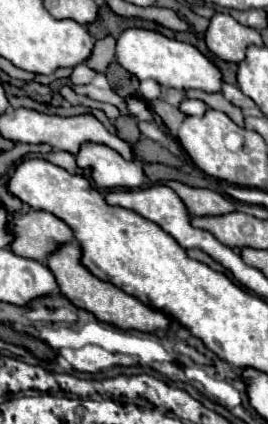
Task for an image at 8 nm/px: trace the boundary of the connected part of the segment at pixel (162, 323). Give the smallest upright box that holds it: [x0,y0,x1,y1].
[47,243,169,333]

